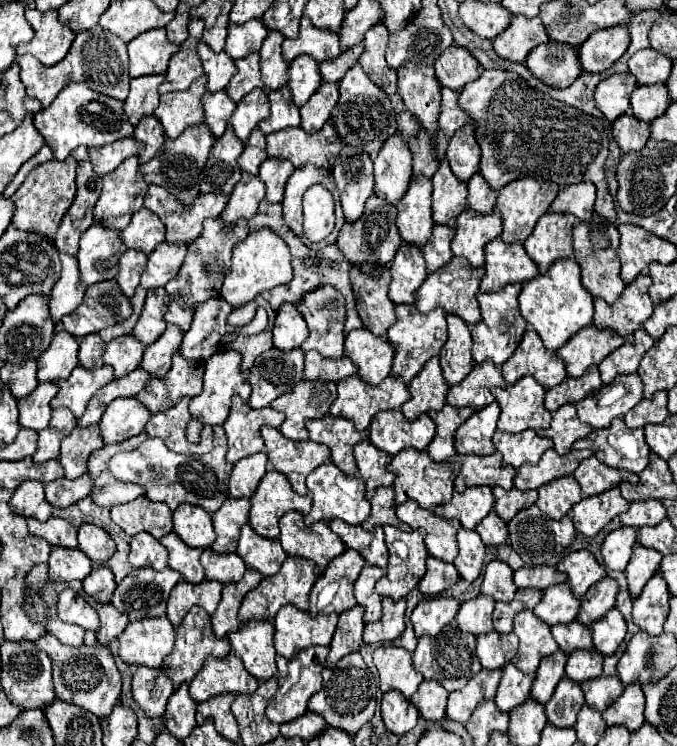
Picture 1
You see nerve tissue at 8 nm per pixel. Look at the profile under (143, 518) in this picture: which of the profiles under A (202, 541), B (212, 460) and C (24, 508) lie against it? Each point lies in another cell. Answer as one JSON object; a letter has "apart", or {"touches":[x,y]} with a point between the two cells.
{"A":{"touches":[172,521]},"B":{"touches":[159,501]},"C":"apart"}

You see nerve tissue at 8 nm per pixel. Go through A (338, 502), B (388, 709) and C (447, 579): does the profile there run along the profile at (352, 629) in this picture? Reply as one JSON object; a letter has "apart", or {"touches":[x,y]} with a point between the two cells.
{"A":"apart","B":"apart","C":"apart"}

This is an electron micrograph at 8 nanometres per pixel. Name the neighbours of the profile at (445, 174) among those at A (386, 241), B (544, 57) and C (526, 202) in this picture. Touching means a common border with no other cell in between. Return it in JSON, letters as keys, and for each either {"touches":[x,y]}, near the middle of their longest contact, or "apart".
{"A":"apart","B":"apart","C":"apart"}

